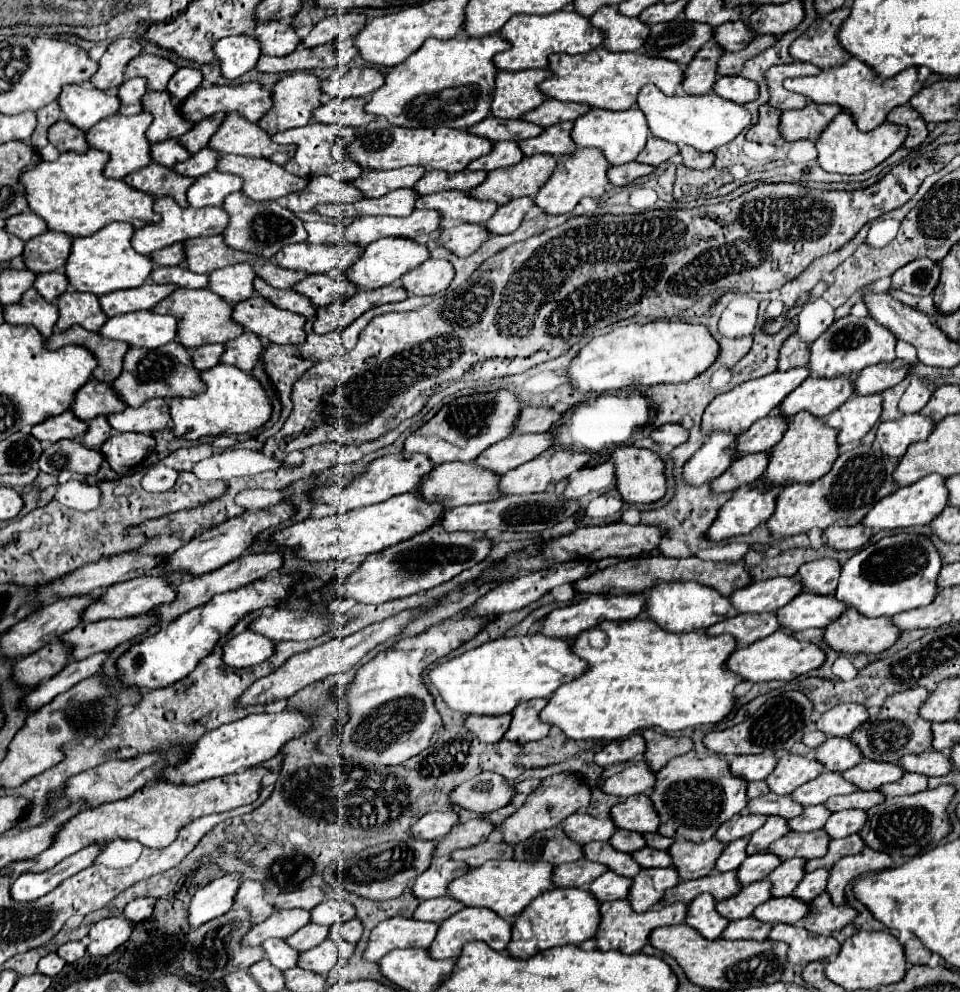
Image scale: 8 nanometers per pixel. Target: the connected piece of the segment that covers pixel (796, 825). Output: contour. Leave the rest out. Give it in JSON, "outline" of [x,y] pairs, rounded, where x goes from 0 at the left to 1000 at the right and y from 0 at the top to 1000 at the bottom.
{"outline":[[[857,810],[853,813],[843,813],[839,815],[839,819],[830,825],[824,825],[822,827],[822,833],[824,837],[828,839],[845,839],[845,837],[853,837],[859,833],[859,827],[864,825],[864,815],[859,815]]]}

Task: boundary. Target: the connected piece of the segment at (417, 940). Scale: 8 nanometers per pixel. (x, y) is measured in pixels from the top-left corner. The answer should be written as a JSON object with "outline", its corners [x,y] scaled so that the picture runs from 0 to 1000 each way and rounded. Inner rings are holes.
{"outline":[[[420,923],[399,927],[389,935],[378,966],[393,970],[397,964],[411,956],[447,956],[455,944],[455,935],[455,929],[436,929]]]}

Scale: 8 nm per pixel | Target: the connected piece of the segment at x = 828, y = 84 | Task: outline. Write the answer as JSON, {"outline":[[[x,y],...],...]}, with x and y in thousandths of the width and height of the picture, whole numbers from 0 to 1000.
{"outline":[[[886,58],[882,65],[874,69],[861,69],[853,77],[841,77],[841,79],[820,79],[816,87],[824,93],[836,95],[845,99],[851,105],[874,105],[876,109],[884,111],[889,115],[889,121],[893,129],[899,133],[914,129],[922,123],[922,117],[939,105],[945,105],[951,95],[955,95],[961,89],[961,83],[957,83],[957,69],[945,69],[943,73],[936,73],[934,77],[926,81],[918,81],[909,69],[897,65],[897,60]]]}

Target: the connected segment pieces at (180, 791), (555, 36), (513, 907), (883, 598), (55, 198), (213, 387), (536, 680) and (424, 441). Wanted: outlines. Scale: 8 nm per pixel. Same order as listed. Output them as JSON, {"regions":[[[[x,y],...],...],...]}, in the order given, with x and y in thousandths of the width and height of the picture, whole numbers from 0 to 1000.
{"regions":[[[[259,774],[247,780],[239,780],[234,784],[222,784],[201,792],[178,792],[172,788],[161,788],[139,798],[128,806],[114,808],[103,815],[84,817],[80,823],[76,823],[76,827],[72,827],[72,831],[68,831],[68,835],[64,835],[64,839],[55,847],[55,853],[30,867],[32,873],[28,875],[28,879],[47,879],[61,871],[66,865],[82,859],[84,855],[91,855],[93,851],[114,851],[122,845],[143,847],[155,855],[172,855],[184,845],[184,839],[199,827],[216,821],[230,821],[266,808],[270,802],[272,784],[276,780],[276,774]]],[[[584,10],[570,16],[559,14],[539,14],[532,16],[530,22],[520,30],[522,38],[532,42],[532,50],[526,50],[516,56],[516,67],[520,71],[549,71],[549,69],[570,69],[572,54],[589,52],[589,54],[609,54],[626,46],[626,32],[614,24],[614,18],[603,12]]],[[[509,867],[503,873],[489,877],[484,883],[468,891],[468,903],[484,913],[505,913],[518,919],[526,927],[534,927],[541,919],[553,911],[561,901],[576,895],[576,871],[541,869],[541,867]]],[[[953,538],[922,540],[914,548],[897,552],[891,560],[886,560],[880,567],[880,571],[876,573],[870,603],[876,605],[882,613],[897,617],[899,621],[928,623],[936,617],[959,613],[972,607],[976,599],[974,583],[978,573],[980,573],[978,556],[974,554],[974,550],[966,540],[953,540]]],[[[99,149],[86,155],[68,153],[57,163],[41,163],[22,177],[22,183],[28,190],[30,210],[49,224],[51,232],[68,234],[72,238],[93,238],[120,222],[136,224],[141,230],[166,224],[166,218],[159,214],[161,200],[128,181],[111,179],[105,173],[111,163],[114,157]]],[[[226,367],[209,375],[216,393],[201,401],[180,401],[176,405],[180,435],[195,444],[207,444],[214,440],[234,440],[234,438],[255,438],[272,431],[284,415],[282,401],[274,387],[259,375],[251,375],[241,367]]],[[[547,639],[518,643],[499,653],[486,655],[480,661],[457,669],[445,681],[470,716],[499,722],[522,722],[530,720],[541,708],[572,704],[584,690],[607,679],[609,673],[611,669],[595,657],[593,645]]],[[[530,393],[507,397],[480,399],[464,407],[443,429],[432,433],[424,444],[420,458],[443,458],[451,468],[461,466],[493,466],[505,452],[528,442],[534,435],[536,421],[541,419],[543,405]]]]}

